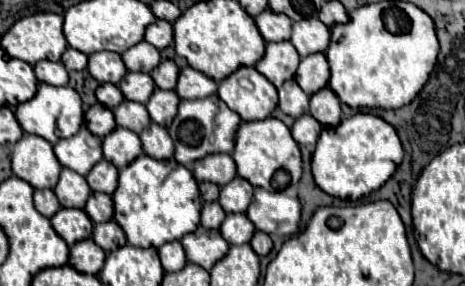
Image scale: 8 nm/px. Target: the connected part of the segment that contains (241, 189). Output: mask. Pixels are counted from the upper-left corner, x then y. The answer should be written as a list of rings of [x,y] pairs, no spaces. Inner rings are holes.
[[[235,177],[231,183],[221,187],[219,205],[225,213],[245,213],[253,197],[253,185],[243,177]]]

